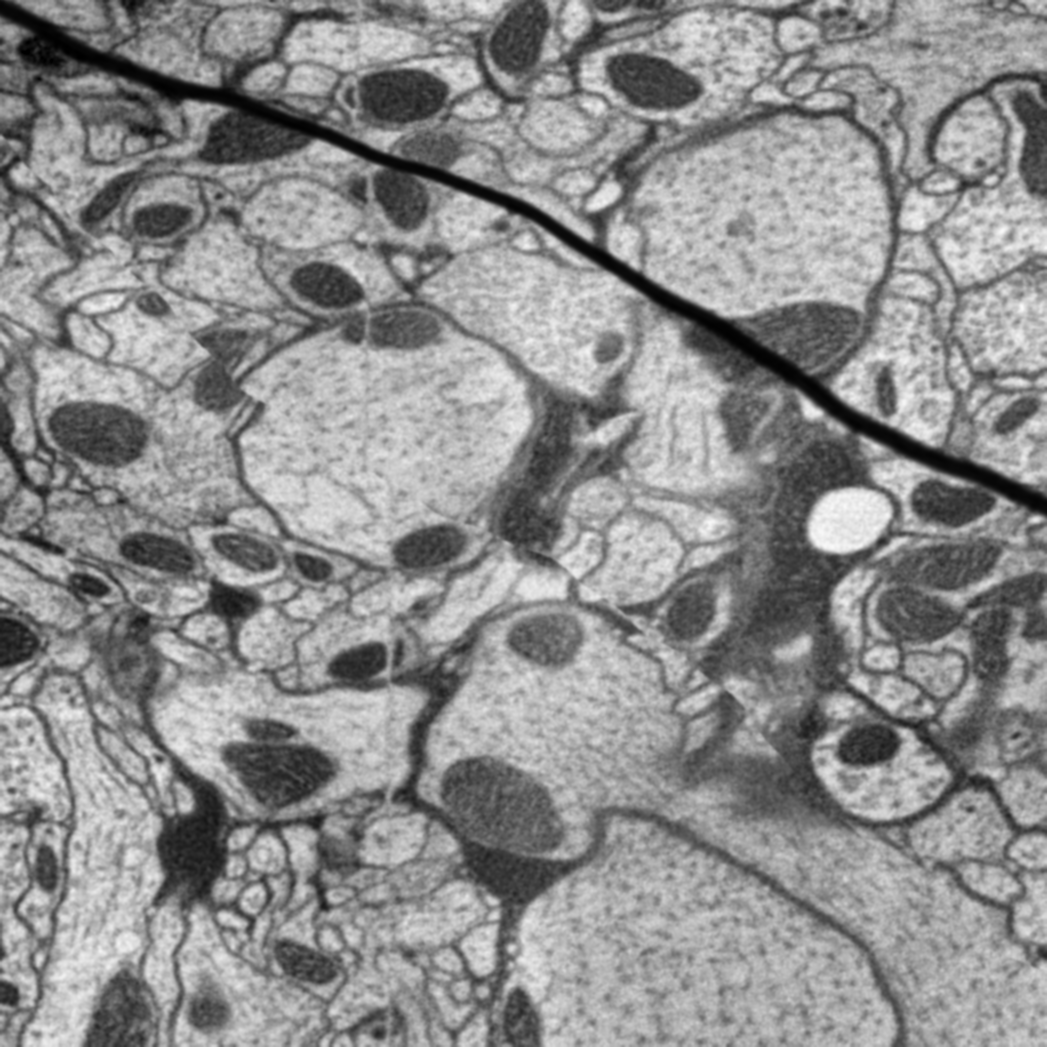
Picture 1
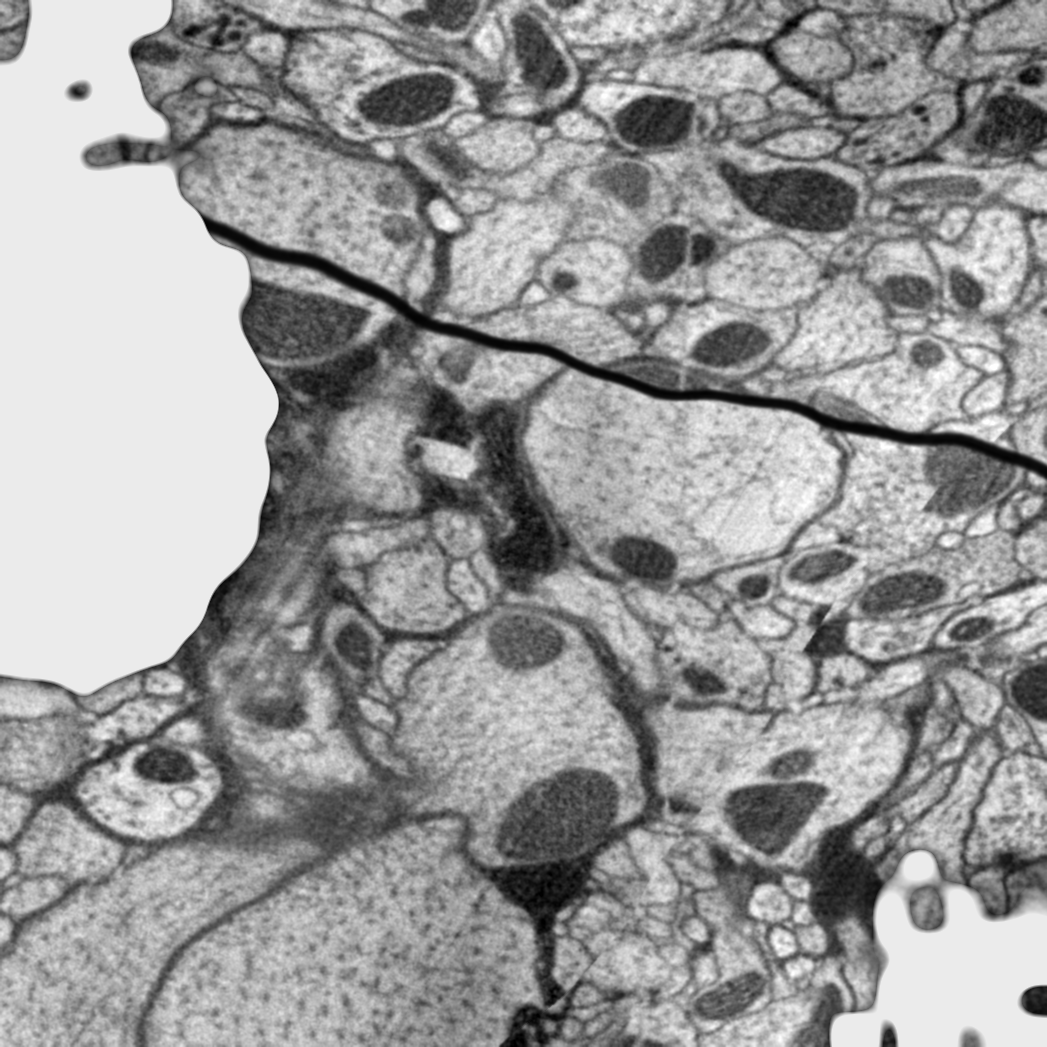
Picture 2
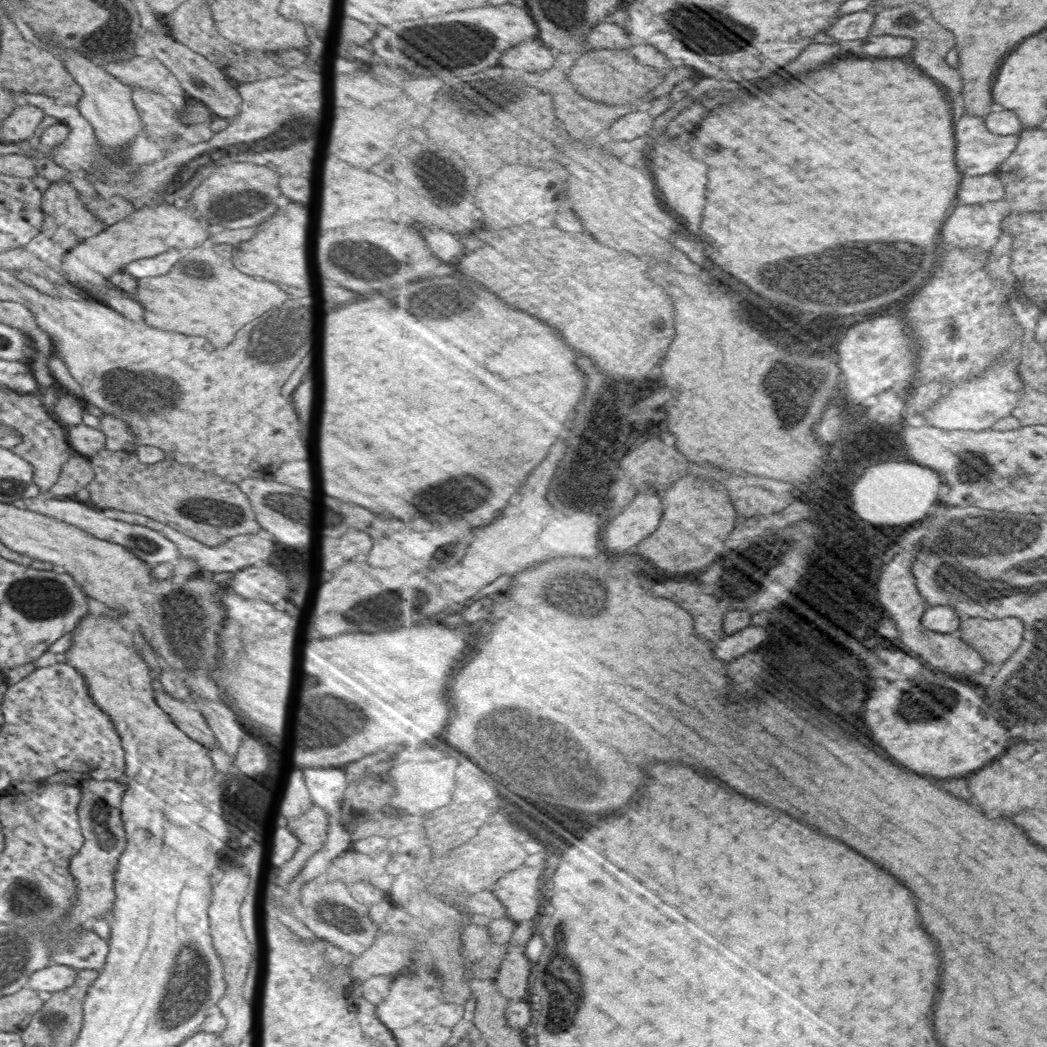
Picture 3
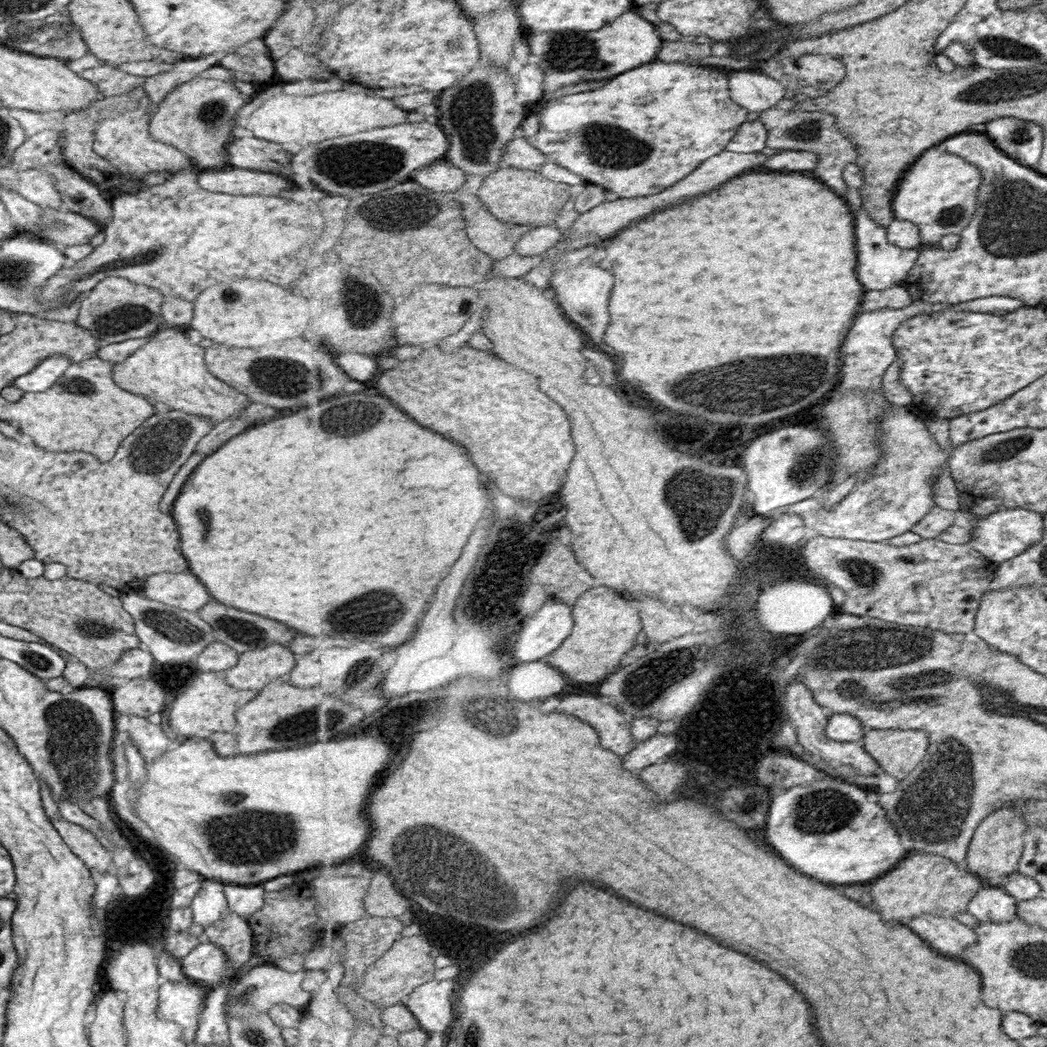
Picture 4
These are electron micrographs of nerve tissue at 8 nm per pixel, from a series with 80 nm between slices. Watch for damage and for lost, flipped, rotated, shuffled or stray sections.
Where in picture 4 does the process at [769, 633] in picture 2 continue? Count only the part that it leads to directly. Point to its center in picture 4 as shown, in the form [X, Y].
[253, 670]

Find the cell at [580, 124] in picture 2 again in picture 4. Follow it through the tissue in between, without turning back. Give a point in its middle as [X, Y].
[444, 176]

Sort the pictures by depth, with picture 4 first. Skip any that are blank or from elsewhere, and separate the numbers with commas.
4, 3, 1, 2

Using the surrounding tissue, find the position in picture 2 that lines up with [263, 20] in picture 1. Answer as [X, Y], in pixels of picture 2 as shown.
[793, 50]

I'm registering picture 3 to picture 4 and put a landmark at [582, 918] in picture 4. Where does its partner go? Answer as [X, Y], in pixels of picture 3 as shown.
[678, 804]

